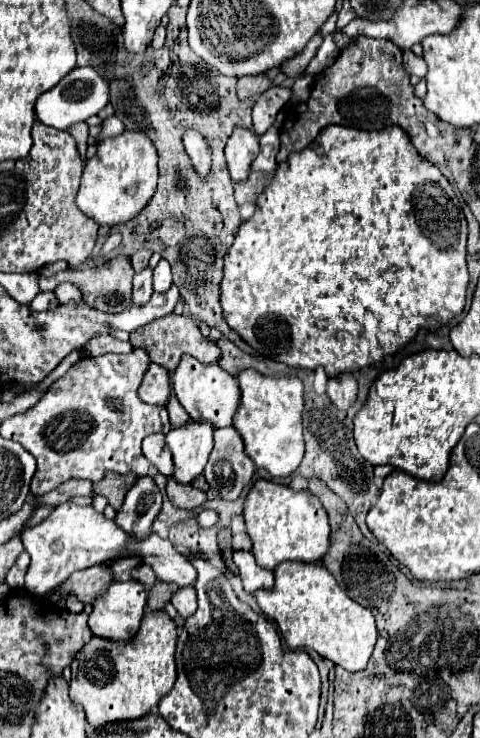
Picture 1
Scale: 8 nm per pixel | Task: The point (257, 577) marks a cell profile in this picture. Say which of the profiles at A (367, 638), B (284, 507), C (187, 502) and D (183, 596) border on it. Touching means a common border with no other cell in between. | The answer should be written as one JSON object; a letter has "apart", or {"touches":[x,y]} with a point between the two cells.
{"A":{"touches":[267,588]},"B":{"touches":[258,563]},"C":"apart","D":"apart"}

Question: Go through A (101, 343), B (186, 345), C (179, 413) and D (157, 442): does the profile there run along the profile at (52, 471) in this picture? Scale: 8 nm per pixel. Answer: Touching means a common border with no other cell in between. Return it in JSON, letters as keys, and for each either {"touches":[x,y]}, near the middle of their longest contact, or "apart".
{"A":{"touches":[109,353]},"B":{"touches":[144,351]},"C":{"touches":[168,416]},"D":{"touches":[142,450]}}

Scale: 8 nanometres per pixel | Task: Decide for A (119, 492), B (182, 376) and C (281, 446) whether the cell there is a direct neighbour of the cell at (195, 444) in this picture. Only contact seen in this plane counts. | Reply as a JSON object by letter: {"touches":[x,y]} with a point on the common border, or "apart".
{"A":"apart","B":{"touches":[203,419]},"C":"apart"}

